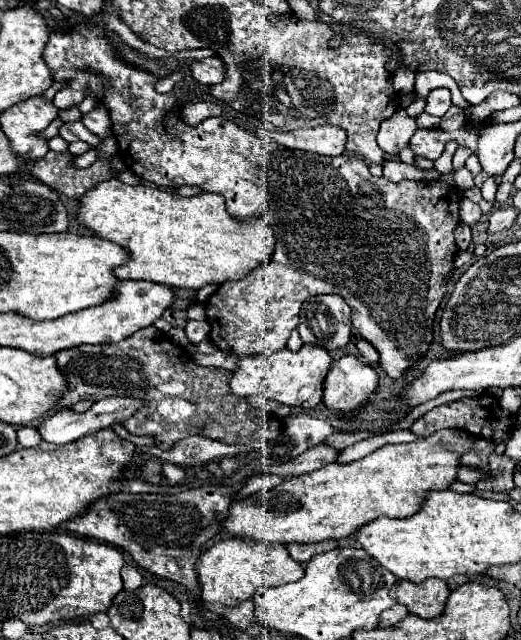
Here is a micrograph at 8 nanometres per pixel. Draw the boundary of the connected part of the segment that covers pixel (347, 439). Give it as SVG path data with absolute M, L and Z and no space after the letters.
M360 431L360 433L348 433L348 435L346 433L336 433L336 437L330 437L326 443L336 447L336 449L344 449L344 447L350 447L350 445L354 445L362 439L372 437L372 435L374 435L372 431Z

